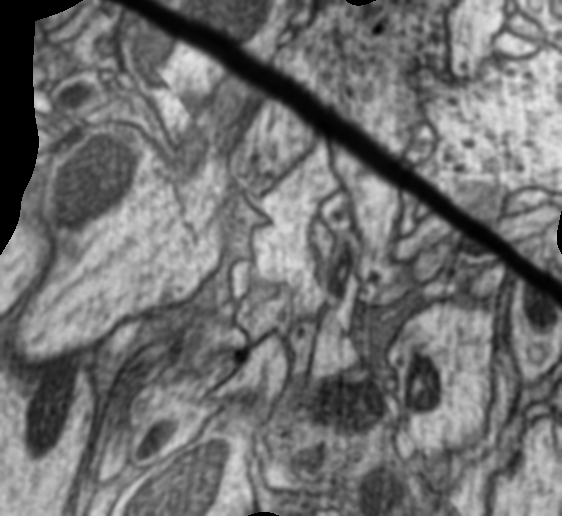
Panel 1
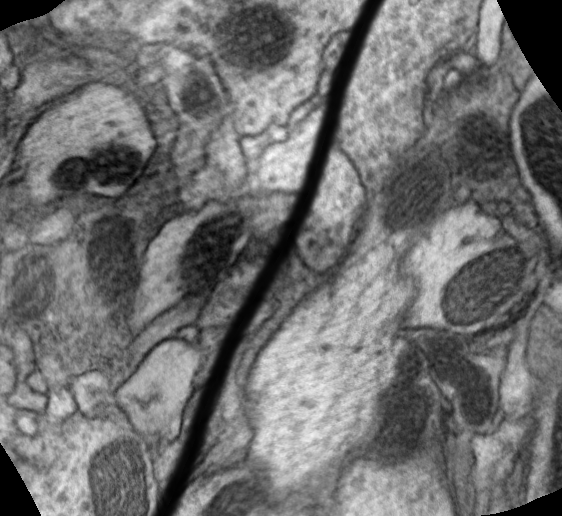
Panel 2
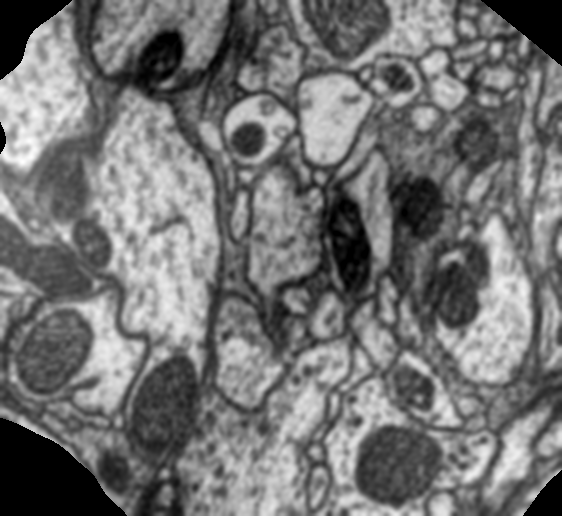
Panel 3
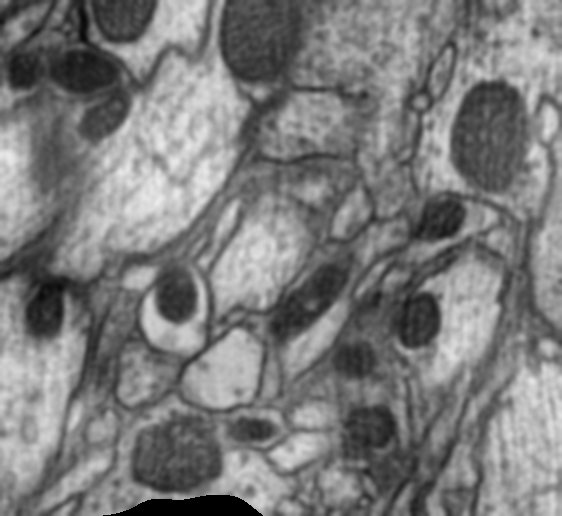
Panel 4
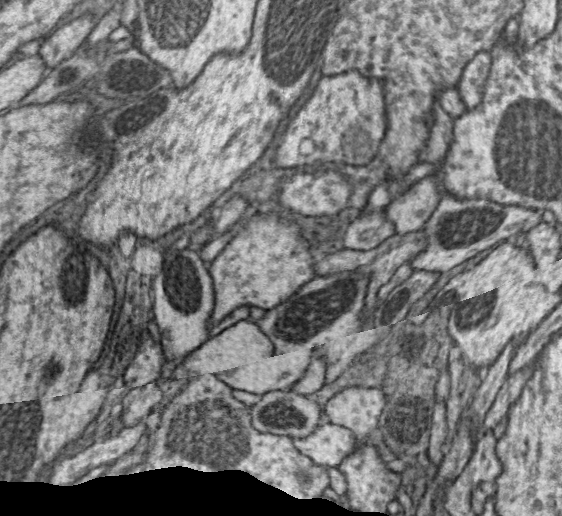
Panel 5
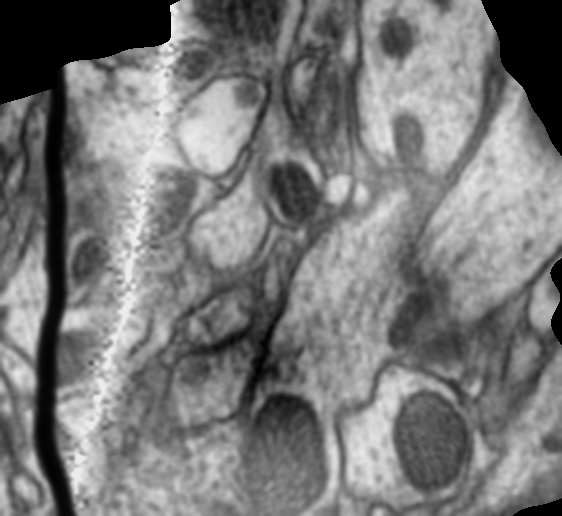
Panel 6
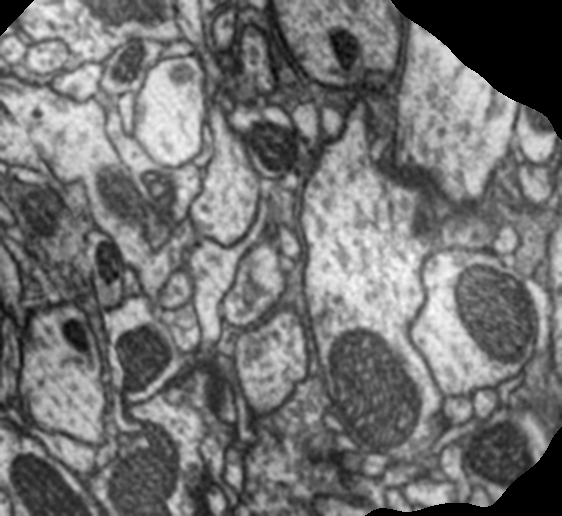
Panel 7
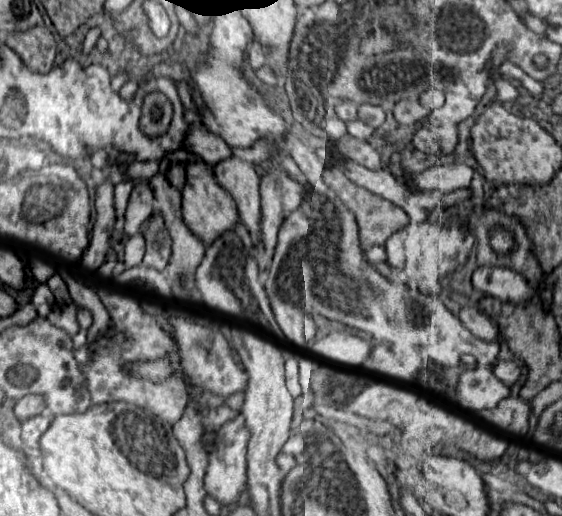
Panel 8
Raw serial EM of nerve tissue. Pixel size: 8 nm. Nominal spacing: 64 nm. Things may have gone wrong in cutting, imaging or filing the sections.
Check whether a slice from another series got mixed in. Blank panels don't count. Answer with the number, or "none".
8

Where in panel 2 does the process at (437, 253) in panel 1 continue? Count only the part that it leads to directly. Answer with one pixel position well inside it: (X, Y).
(187, 153)

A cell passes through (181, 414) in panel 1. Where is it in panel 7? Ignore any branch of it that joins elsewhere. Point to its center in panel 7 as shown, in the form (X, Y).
(222, 35)

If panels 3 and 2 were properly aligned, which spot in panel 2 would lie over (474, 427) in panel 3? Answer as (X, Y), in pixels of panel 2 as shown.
(158, 47)

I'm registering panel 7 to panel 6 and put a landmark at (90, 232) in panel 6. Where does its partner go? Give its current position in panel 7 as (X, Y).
(100, 238)

